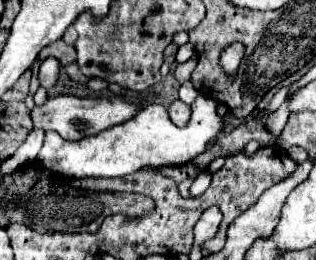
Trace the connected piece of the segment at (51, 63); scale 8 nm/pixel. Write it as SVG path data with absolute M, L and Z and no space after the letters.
M46 58L40 66L40 74L38 74L38 80L40 80L40 86L42 88L52 88L56 84L60 76L60 64L56 58Z

